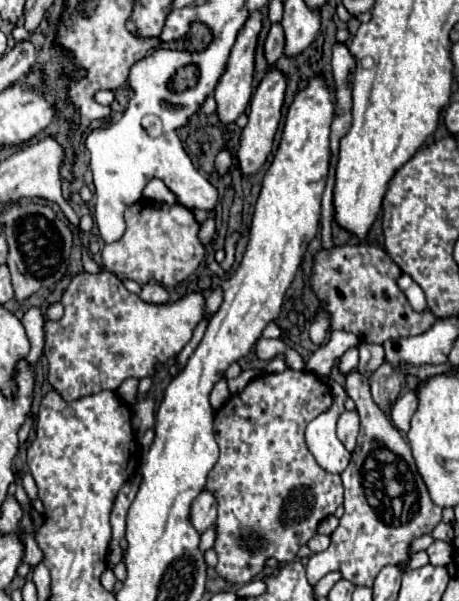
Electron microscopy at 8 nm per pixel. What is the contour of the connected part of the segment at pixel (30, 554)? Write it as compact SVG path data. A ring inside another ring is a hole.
M22 532L22 538L24 538L24 544L26 544L24 562L28 562L30 566L36 566L36 564L40 564L40 562L44 560L44 554L42 554L42 550L38 548L38 544L36 544L34 536L30 536L30 534Z

